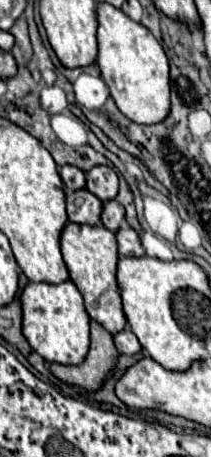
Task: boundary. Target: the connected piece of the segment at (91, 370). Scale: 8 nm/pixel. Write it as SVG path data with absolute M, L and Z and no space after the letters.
M91 321L91 349L81 365L59 365L51 363L51 373L69 385L79 385L87 391L99 391L105 377L117 365L119 351L113 343L113 335L103 329L97 321Z

